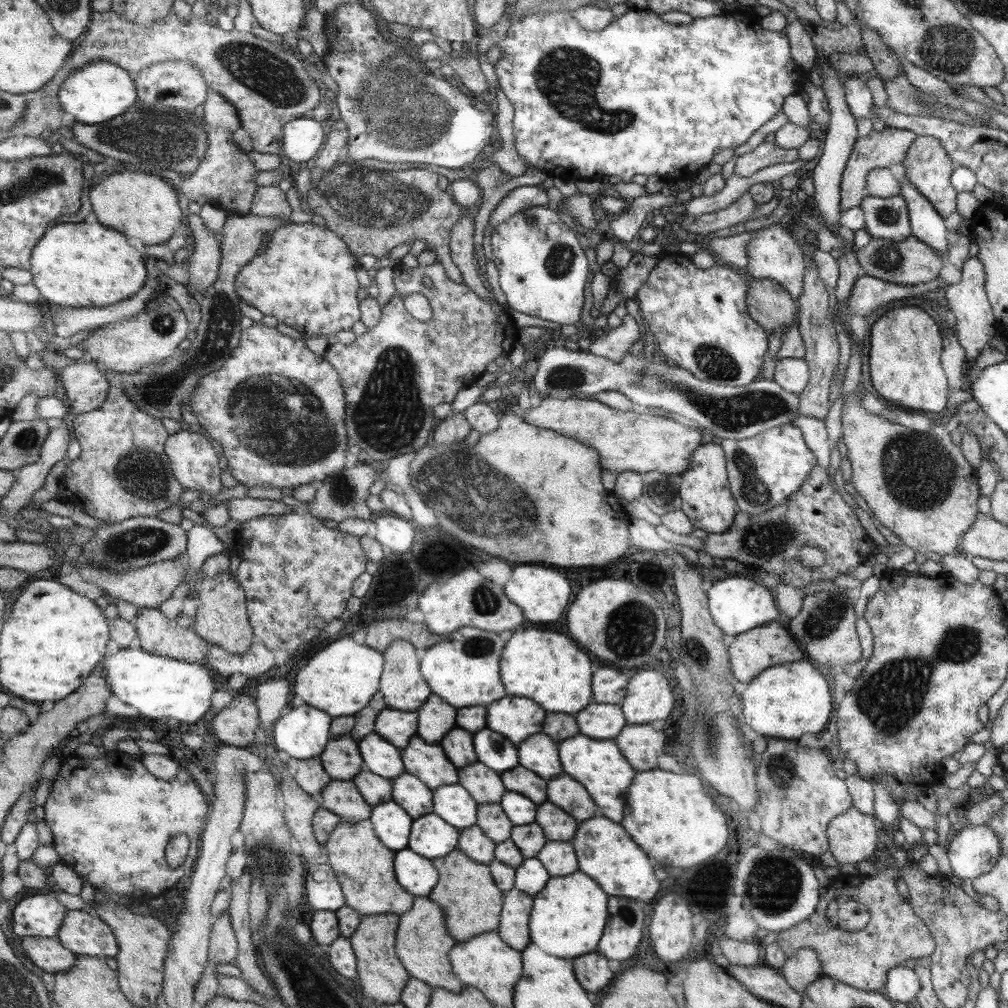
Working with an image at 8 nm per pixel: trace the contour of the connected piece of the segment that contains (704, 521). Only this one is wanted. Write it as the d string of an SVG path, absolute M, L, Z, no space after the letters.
M703 443L691 454L689 469L680 475L678 495L680 511L691 521L692 528L701 528L706 533L723 534L733 524L735 512L734 498L731 498L729 475L725 474L725 460L721 445Z

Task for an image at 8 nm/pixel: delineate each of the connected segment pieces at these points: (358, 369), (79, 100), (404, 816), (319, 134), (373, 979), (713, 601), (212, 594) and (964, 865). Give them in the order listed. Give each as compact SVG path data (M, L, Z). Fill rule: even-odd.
M398 263L394 267L394 278L398 293L384 306L381 322L357 337L349 346L332 340L323 354L338 370L346 390L346 423L351 441L365 450L366 454L371 454L375 460L391 460L399 454L419 452L432 443L432 433L439 423L439 419L435 417L435 406L443 402L451 404L455 392L463 386L469 386L471 368L473 378L479 378L485 364L497 356L507 356L517 340L517 330L511 324L509 316L501 310L501 305L483 304L463 282L457 284L451 280L441 263L417 268ZM426 277L434 280L435 288L425 286ZM415 293L424 294L432 304L434 315L429 322L417 320L405 306L405 297Z
M95 60L83 68L69 73L57 92L63 110L72 114L75 120L89 125L98 125L125 114L132 106L139 104L138 86L131 80L132 76L129 76L129 73L128 70L111 60Z
M393 800L374 806L372 811L370 820L383 844L395 852L409 848L415 821L406 810Z
M310 115L288 122L282 140L282 155L294 162L306 162L311 165L328 139L328 123L314 120Z
M395 913L363 916L360 927L350 938L358 958L358 973L364 994L376 1004L401 1003L403 991L412 977L397 951L400 917Z
M727 578L721 582L714 582L711 588L707 589L707 602L710 615L725 636L746 633L765 622L771 622L773 618L777 619L777 614L780 614L771 592L745 578Z
M225 553L212 556L206 560L203 570L204 581L197 587L198 611L193 629L212 645L221 646L231 654L245 654L257 636L250 621L246 590L231 572L231 558Z
M987 824L957 830L946 845L953 876L973 880L993 869L1001 853L1001 839Z

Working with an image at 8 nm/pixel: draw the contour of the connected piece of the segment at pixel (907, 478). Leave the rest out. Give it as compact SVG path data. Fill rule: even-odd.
M846 395L842 407L842 441L850 460L851 484L871 510L876 524L885 526L899 538L901 545L910 548L918 559L926 552L939 556L954 554L963 534L974 524L977 516L975 500L979 498L978 478L970 461L951 442L943 425L929 425L927 431L914 431L899 423L883 420L883 416L869 413L860 405L861 396Z

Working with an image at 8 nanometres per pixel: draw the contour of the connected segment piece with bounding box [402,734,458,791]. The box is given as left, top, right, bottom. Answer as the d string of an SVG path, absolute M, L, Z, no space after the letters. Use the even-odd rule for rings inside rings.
M417 734L402 752L406 772L426 782L432 791L458 782L458 767L447 760L441 746L431 746Z

